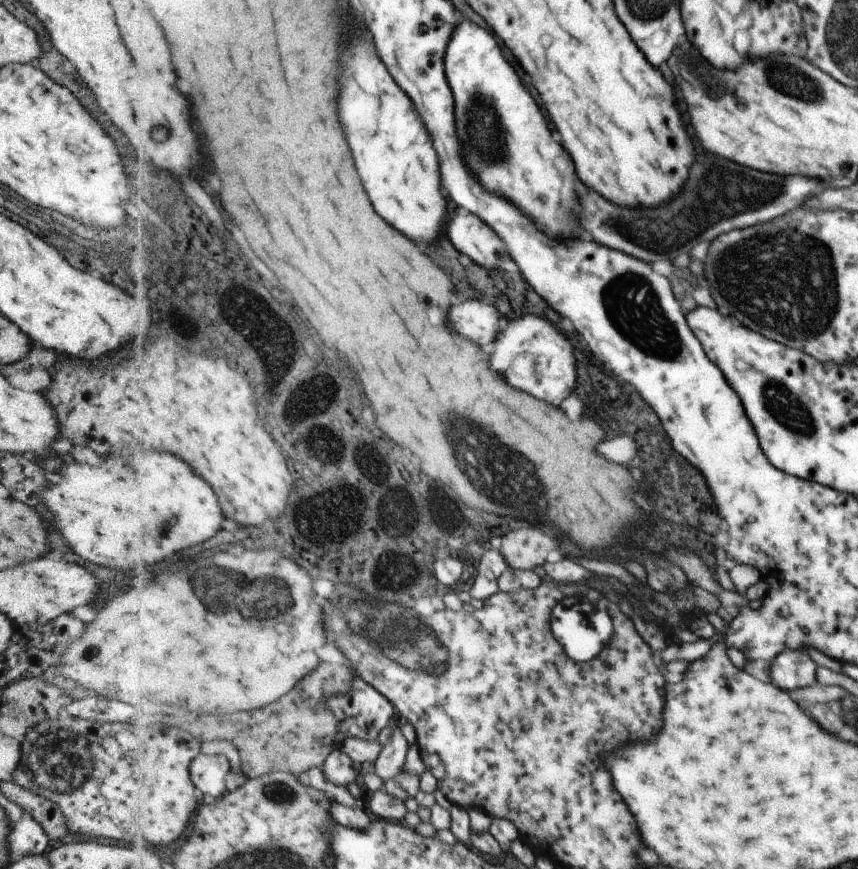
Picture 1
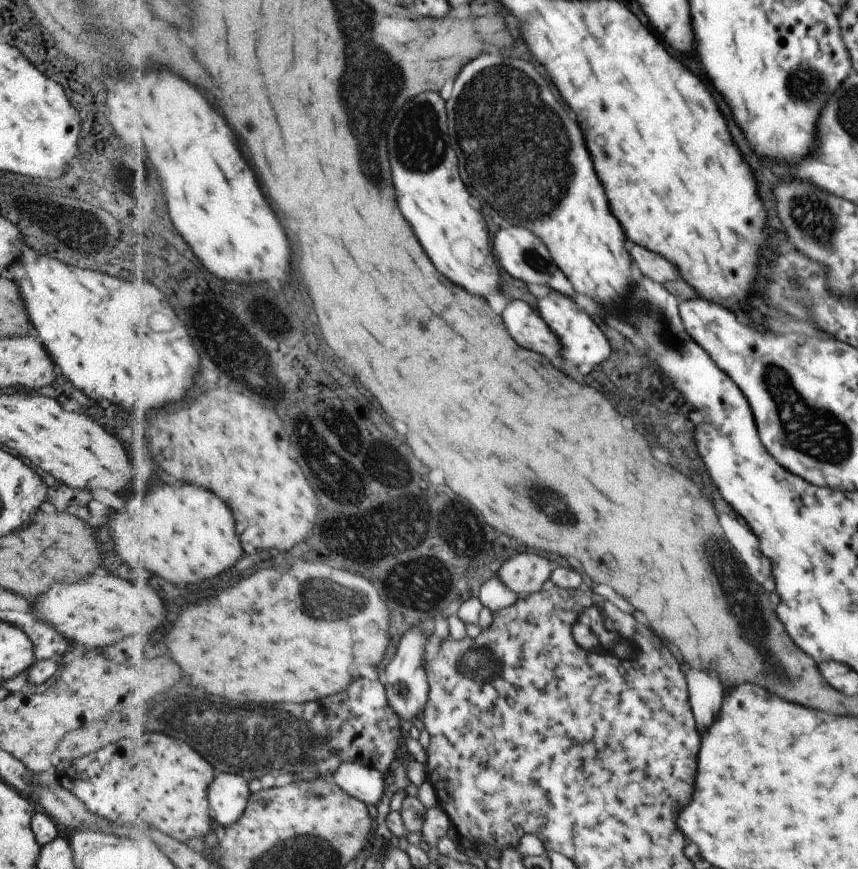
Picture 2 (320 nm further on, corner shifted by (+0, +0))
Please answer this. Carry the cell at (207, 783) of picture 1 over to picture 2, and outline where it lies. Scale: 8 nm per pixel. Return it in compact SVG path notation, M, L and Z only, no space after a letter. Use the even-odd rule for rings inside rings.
M219 774L215 784L211 784L211 808L215 818L225 828L235 824L244 815L251 797L249 784L243 780L243 776Z

